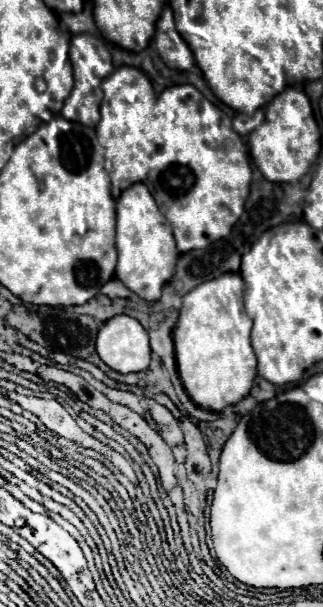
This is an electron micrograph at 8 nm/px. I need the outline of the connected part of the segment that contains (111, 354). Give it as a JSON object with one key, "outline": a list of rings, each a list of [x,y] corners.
{"outline":[[[114,316],[98,332],[96,352],[116,372],[140,372],[150,364],[148,332],[136,318]]]}

